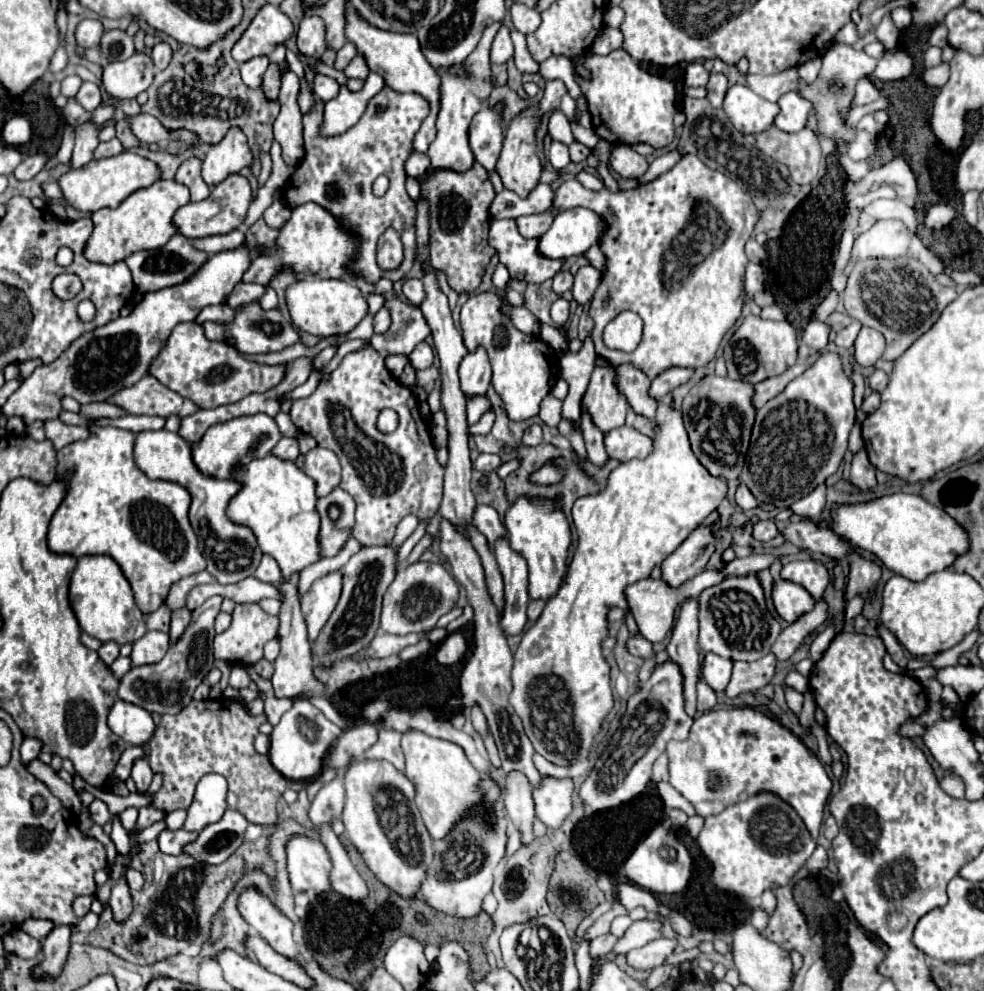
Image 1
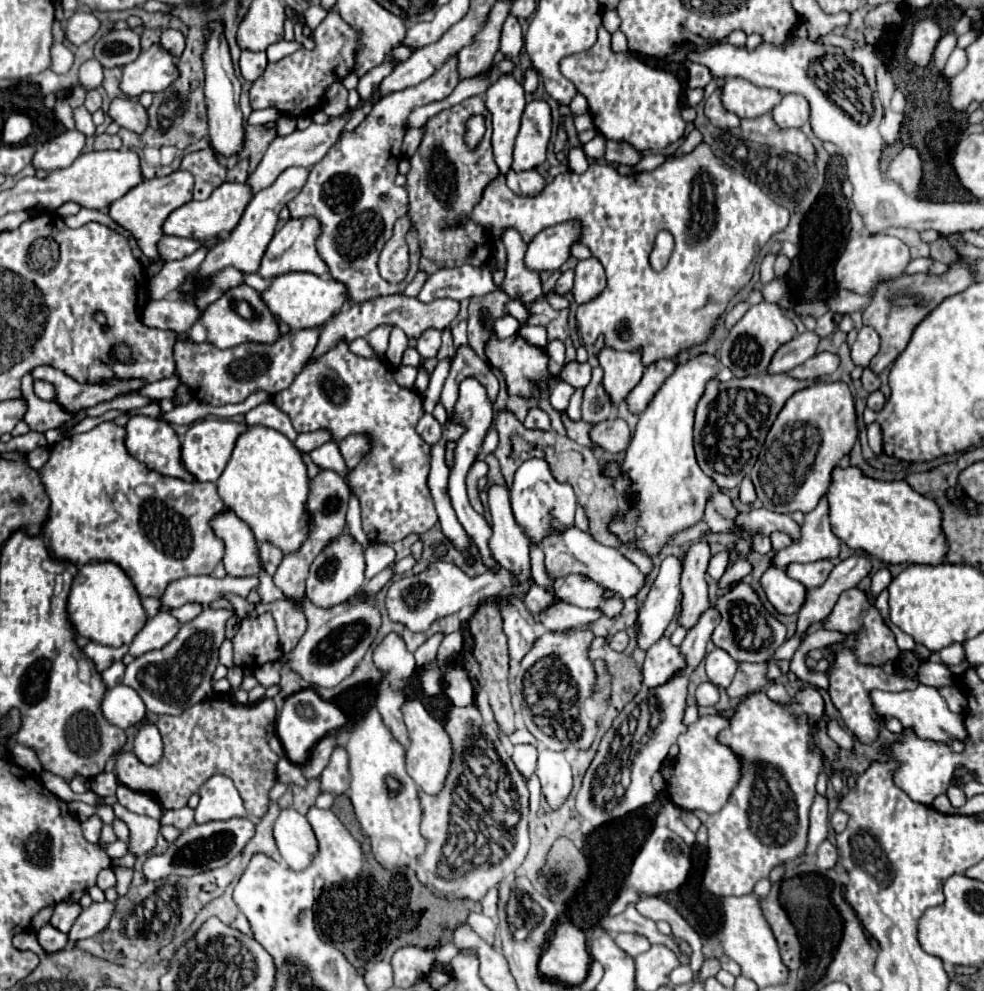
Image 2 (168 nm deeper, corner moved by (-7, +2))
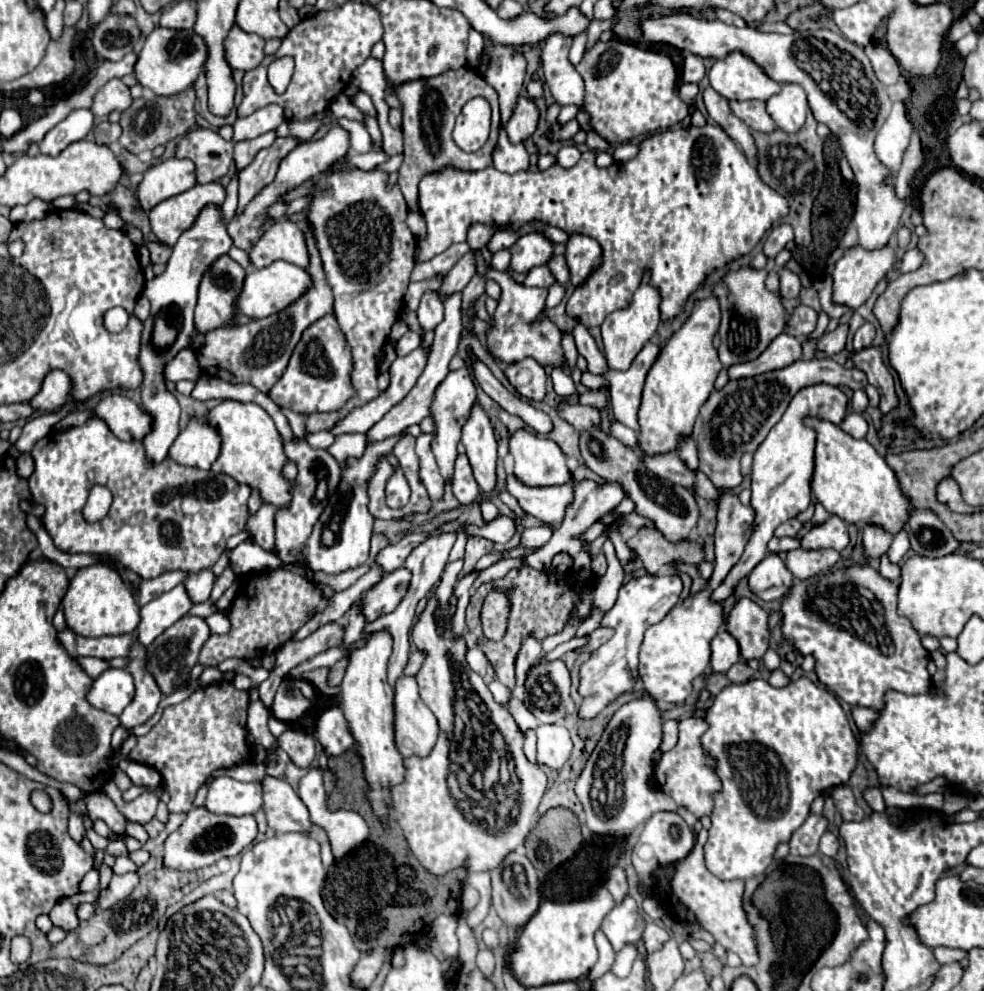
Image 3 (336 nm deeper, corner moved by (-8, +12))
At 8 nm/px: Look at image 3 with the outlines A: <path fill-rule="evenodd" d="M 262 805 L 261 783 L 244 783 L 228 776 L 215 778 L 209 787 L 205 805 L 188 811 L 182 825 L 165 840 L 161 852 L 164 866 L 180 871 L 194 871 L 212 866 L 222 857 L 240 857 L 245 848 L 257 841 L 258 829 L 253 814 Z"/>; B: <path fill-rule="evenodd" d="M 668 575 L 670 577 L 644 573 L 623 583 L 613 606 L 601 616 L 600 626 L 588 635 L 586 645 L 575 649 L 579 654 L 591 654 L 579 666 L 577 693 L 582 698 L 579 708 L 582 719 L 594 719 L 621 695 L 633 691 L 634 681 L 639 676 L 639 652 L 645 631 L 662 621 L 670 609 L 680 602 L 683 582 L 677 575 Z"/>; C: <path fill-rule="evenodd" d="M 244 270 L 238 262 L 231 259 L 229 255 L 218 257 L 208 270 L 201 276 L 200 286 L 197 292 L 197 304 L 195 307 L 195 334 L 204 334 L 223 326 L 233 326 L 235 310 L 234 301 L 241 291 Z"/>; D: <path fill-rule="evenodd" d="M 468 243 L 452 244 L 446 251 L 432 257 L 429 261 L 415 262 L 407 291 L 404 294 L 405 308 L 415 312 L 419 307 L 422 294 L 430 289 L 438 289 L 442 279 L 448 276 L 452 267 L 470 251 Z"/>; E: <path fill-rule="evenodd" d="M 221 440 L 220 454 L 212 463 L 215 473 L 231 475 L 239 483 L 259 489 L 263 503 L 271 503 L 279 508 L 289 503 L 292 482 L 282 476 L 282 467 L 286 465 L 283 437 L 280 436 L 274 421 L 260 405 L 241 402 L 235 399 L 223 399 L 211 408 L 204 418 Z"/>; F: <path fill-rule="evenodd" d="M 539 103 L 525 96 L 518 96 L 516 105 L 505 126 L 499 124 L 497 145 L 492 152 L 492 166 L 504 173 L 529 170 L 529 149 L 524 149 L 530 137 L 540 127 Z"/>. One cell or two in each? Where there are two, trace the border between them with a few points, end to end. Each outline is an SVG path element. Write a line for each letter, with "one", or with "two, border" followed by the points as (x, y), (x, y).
A: two, border (202, 806), (216, 813), (252, 814)
B: two, border (600, 626), (608, 627), (612, 633), (590, 653)
C: one
D: two, border (441, 279), (439, 277), (431, 277), (411, 282)
E: one
F: two, border (505, 126), (504, 130), (507, 138), (512, 143), (525, 143)

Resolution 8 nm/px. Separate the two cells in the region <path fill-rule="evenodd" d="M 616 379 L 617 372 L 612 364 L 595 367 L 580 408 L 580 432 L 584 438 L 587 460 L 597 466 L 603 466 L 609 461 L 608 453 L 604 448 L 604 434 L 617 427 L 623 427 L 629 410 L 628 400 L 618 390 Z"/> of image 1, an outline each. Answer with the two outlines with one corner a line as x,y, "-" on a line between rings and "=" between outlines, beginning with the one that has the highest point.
597,366
583,395
582,406
592,416
594,425
604,434
623,427
629,410
628,400
618,390
616,379
615,366
=
581,406
580,432
584,438
587,451
587,460
597,466
603,466
609,461
609,456
604,448
604,432
600,431
592,421
584,406

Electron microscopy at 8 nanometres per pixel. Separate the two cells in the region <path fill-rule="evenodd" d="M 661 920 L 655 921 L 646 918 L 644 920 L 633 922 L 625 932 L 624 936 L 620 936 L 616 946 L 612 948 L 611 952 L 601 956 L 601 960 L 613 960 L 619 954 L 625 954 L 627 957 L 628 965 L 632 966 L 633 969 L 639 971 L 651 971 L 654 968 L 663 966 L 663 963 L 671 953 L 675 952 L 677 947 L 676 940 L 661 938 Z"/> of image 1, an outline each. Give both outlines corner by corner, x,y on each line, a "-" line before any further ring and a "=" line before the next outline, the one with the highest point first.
646,918
644,920
633,922
625,932
624,936
620,936
616,946
611,952
601,956
601,960
613,960
619,954
628,953
628,951
642,947
646,943
652,942
653,939
661,938
661,920
655,921
=
667,938
653,939
652,942
646,943
642,947
628,951
625,956
627,957
628,965
632,966
633,969
651,971
654,968
663,966
666,957
675,952
676,947
676,940

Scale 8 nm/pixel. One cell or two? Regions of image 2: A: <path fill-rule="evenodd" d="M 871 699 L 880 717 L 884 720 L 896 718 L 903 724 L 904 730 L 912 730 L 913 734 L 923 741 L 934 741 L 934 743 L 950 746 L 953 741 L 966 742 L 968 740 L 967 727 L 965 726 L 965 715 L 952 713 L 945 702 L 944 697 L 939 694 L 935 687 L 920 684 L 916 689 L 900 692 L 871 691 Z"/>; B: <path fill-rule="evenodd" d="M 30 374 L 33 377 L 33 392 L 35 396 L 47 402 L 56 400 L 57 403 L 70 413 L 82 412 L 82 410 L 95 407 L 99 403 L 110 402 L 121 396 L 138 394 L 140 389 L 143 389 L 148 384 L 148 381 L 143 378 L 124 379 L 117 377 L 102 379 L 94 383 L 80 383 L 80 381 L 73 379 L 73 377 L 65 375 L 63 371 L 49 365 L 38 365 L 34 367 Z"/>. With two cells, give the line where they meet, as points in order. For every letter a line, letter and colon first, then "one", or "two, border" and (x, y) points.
A: one
B: two, border (33, 380), (35, 378), (47, 380), (56, 390), (56, 399)

